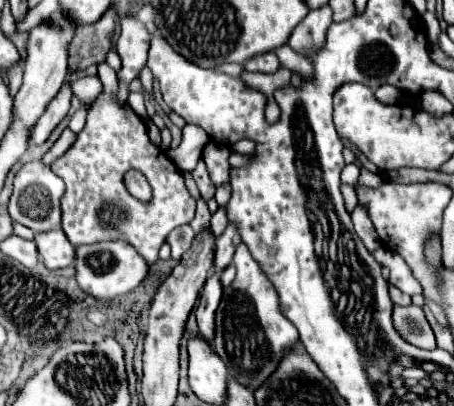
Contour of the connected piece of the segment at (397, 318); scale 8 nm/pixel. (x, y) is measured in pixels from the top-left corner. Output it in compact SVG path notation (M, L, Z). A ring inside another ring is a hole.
M394 305L392 319L394 319L394 329L410 345L416 345L416 347L422 347L422 349L434 349L436 347L434 331L432 331L430 323L426 321L422 307Z

